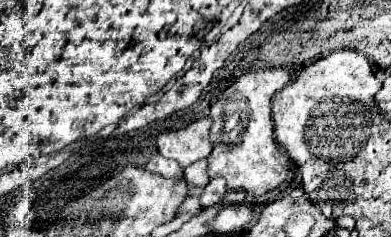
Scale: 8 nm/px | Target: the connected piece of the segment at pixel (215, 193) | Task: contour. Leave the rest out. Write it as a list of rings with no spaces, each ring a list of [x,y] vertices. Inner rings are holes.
[[[224,178],[212,179],[206,185],[206,189],[204,189],[202,197],[200,197],[200,205],[202,207],[210,207],[210,205],[216,205],[216,203],[222,203],[220,197],[225,193],[225,187],[226,180]]]

